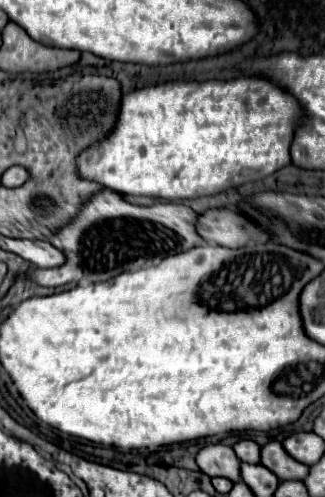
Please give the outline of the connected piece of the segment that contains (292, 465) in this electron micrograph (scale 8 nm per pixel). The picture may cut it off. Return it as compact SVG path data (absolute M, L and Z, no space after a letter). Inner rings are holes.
M270 441L270 443L262 445L260 463L264 467L268 467L280 481L286 481L286 479L302 481L302 477L306 477L306 469L308 469L306 465L294 461L278 441Z

